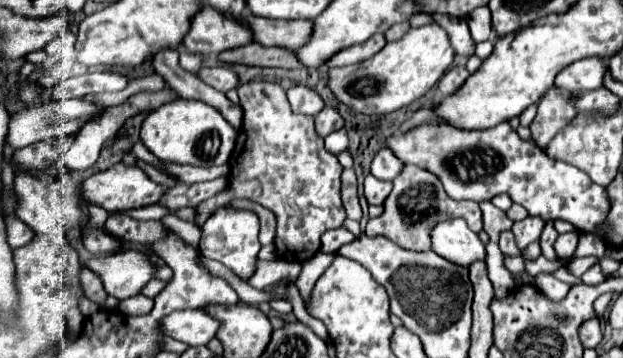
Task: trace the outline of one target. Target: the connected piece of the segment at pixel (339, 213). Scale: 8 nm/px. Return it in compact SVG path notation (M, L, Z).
M246 82L238 86L238 96L244 110L244 124L228 162L230 186L196 208L196 224L202 226L212 210L236 198L256 202L276 216L276 254L286 260L304 262L320 250L320 236L330 228L342 226L346 220L340 200L340 174L344 168L324 148L324 138L316 134L314 118L292 112L286 90L278 82Z

